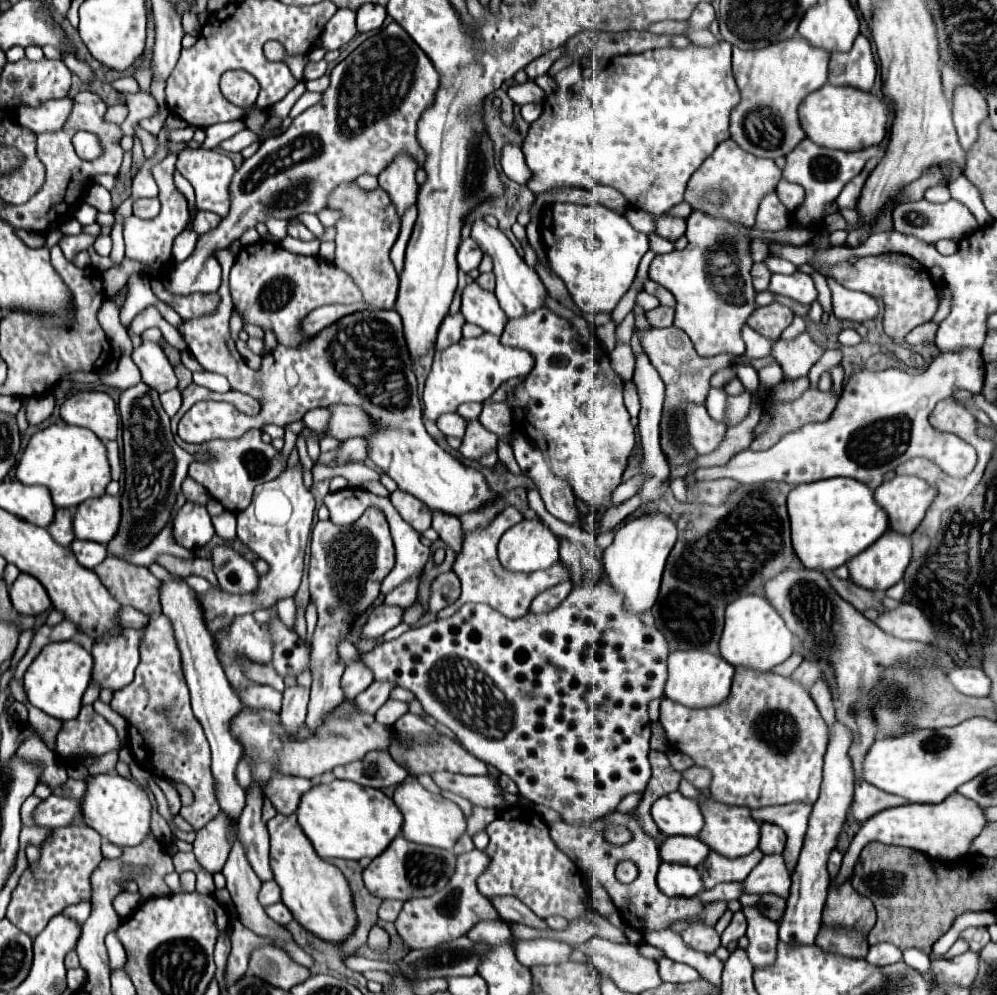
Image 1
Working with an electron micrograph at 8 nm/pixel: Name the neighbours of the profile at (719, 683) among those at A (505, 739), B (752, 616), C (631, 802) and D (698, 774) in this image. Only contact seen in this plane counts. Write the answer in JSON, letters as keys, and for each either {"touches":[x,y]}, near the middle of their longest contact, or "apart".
{"A":{"touches":[666,675]},"B":{"touches":[727,661]},"C":"apart","D":"apart"}

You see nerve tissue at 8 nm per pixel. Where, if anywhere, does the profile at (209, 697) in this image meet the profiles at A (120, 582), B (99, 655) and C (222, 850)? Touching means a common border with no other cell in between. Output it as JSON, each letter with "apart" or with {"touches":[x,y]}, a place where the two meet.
{"A":{"touches":[159,598]},"B":"apart","C":{"touches":[228,817]}}

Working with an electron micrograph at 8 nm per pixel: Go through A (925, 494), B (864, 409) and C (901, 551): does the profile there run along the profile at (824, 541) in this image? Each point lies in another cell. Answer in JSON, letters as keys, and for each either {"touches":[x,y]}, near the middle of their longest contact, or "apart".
{"A":{"touches":[882,508]},"B":{"touches":[837,476]},"C":{"touches":[867,547]}}

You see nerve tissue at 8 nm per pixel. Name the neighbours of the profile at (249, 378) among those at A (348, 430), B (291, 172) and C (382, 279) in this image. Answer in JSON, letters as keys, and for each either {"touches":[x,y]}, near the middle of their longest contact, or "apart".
{"A":{"touches":[360,408]},"B":{"touches":[219,265]},"C":{"touches":[382,309]}}

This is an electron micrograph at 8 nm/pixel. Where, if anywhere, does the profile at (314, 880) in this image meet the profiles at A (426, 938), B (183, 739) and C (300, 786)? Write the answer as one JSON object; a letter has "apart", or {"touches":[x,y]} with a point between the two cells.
{"A":"apart","B":"apart","C":{"touches":[286,815]}}

